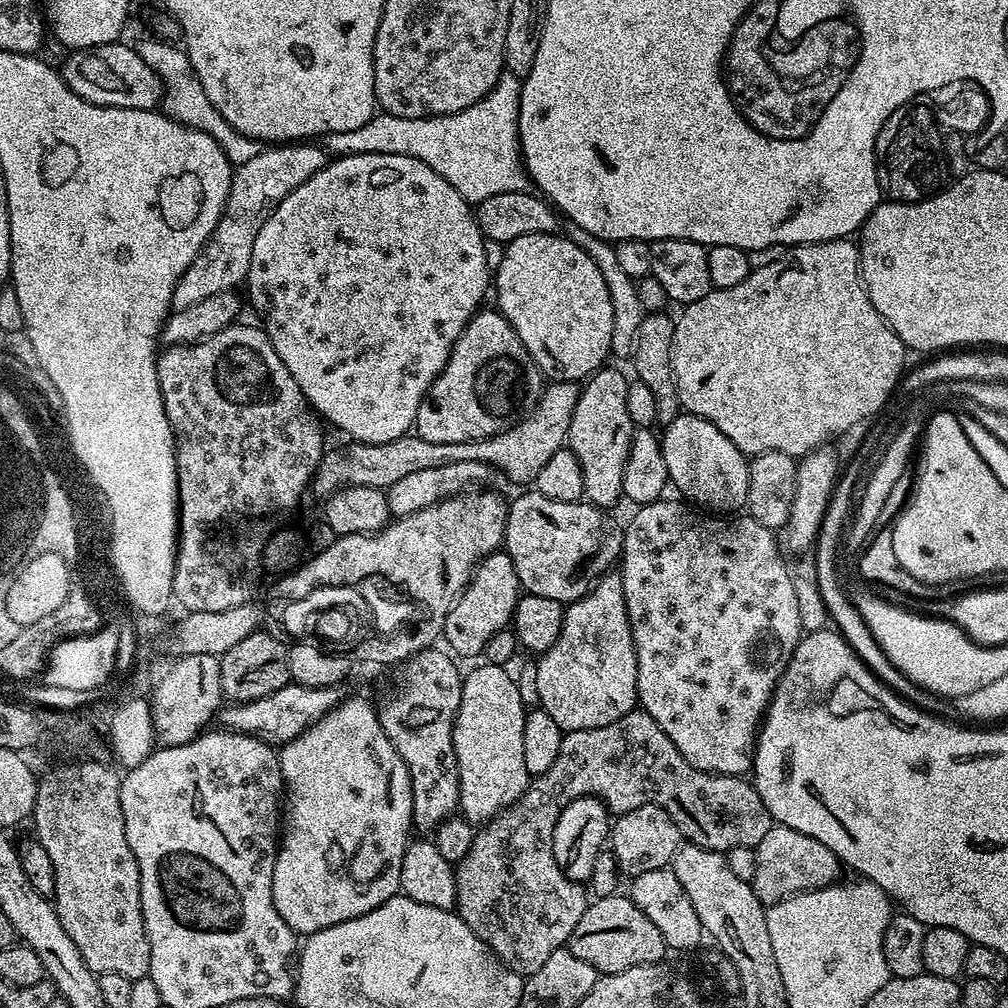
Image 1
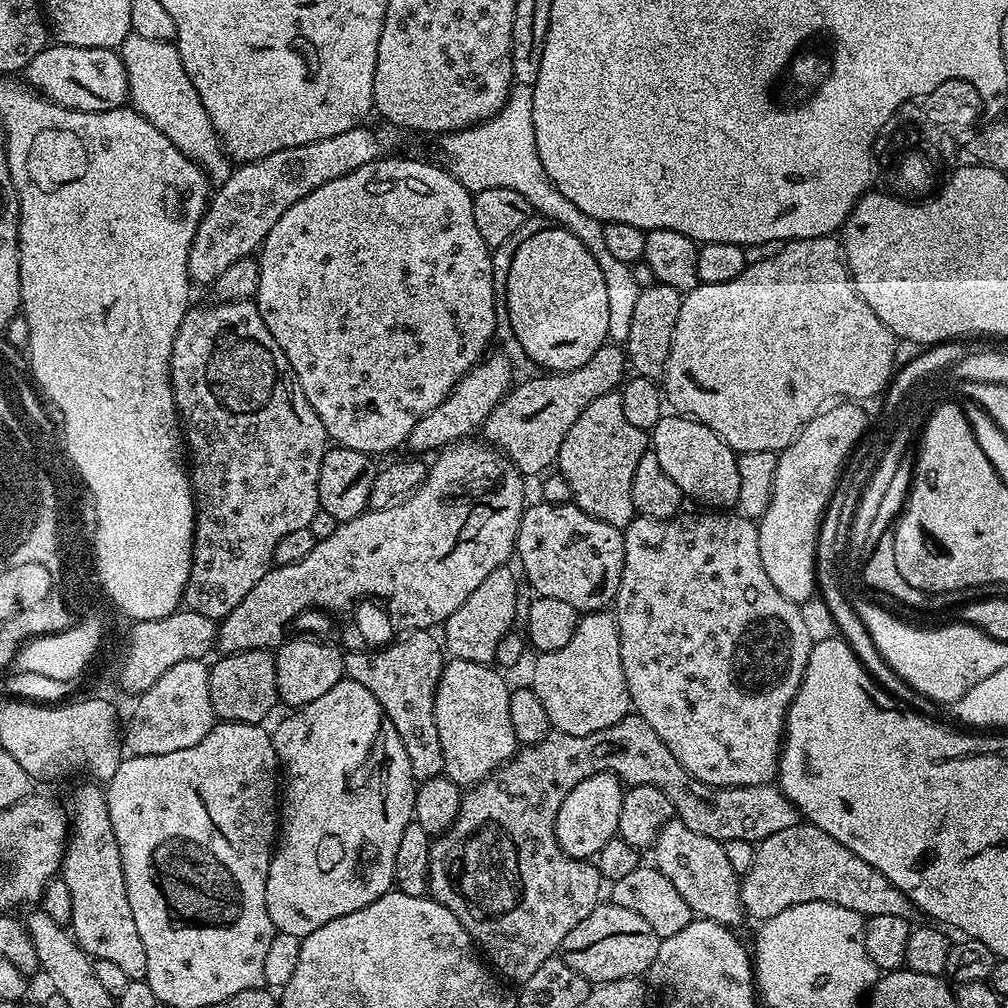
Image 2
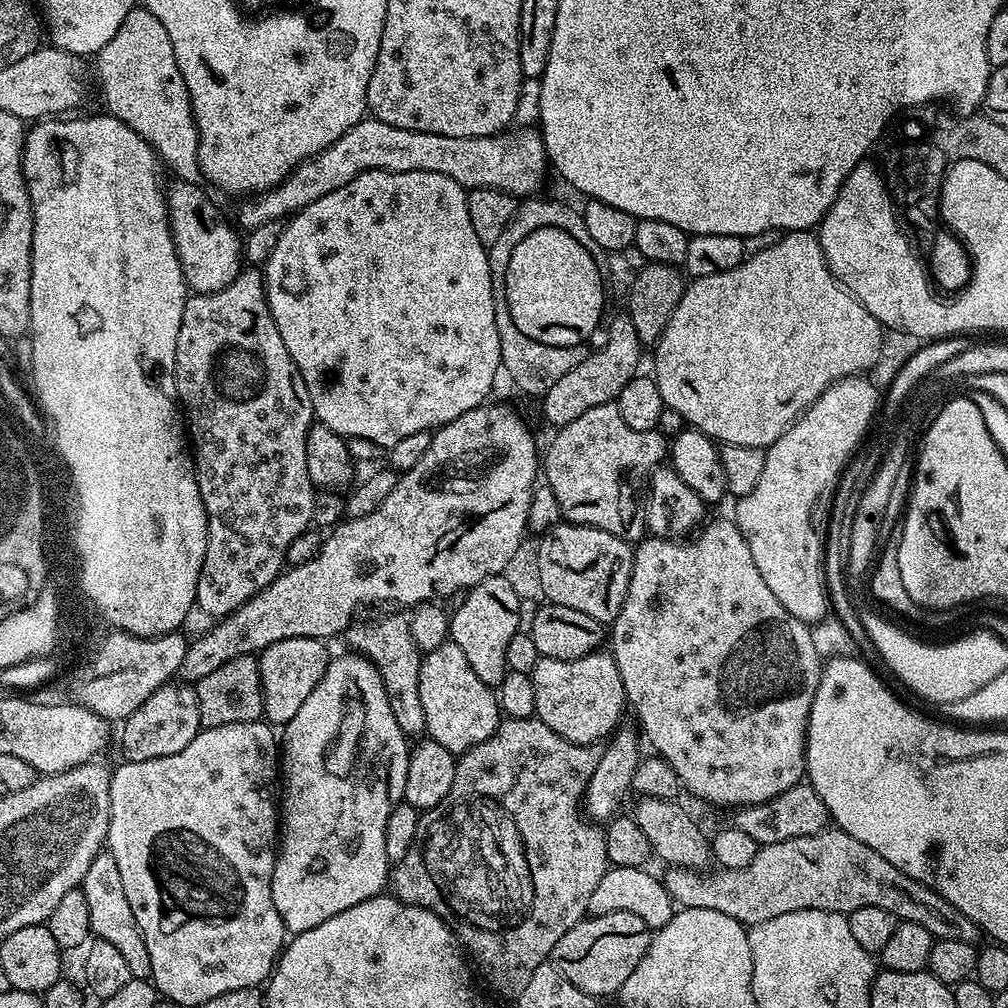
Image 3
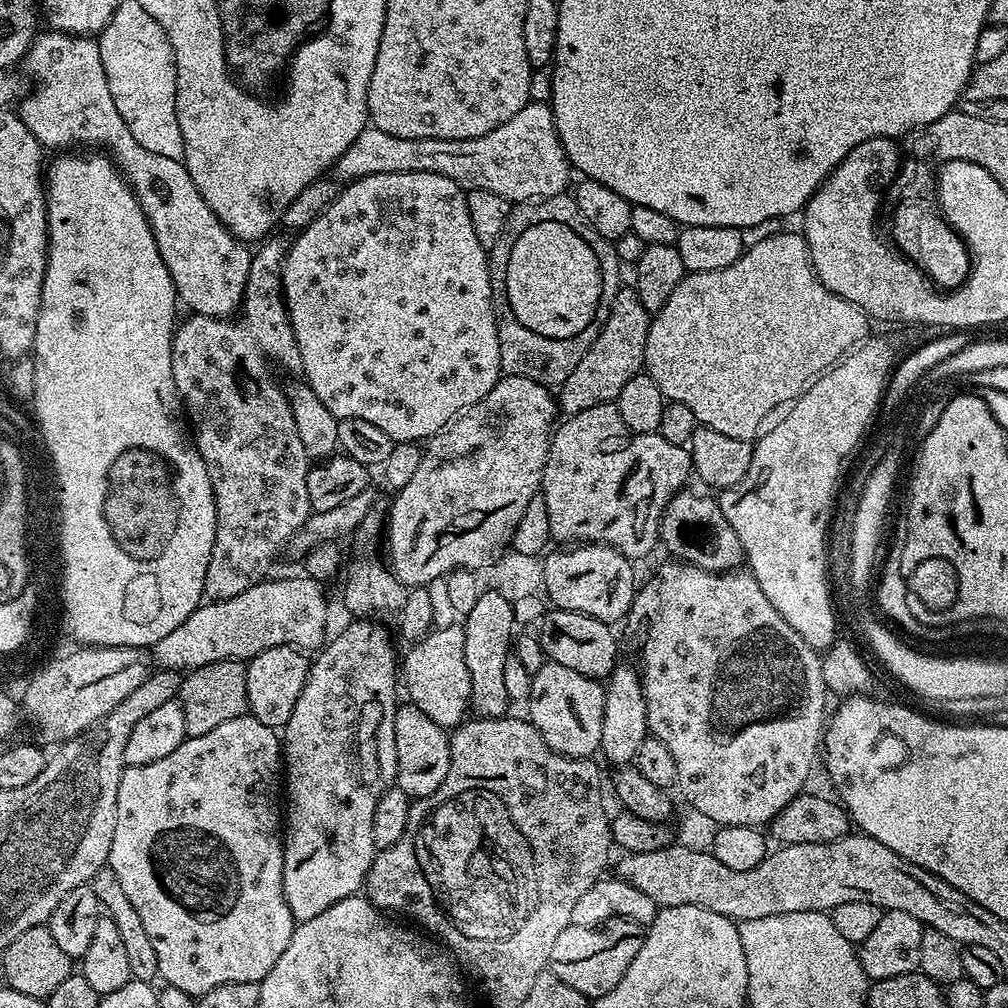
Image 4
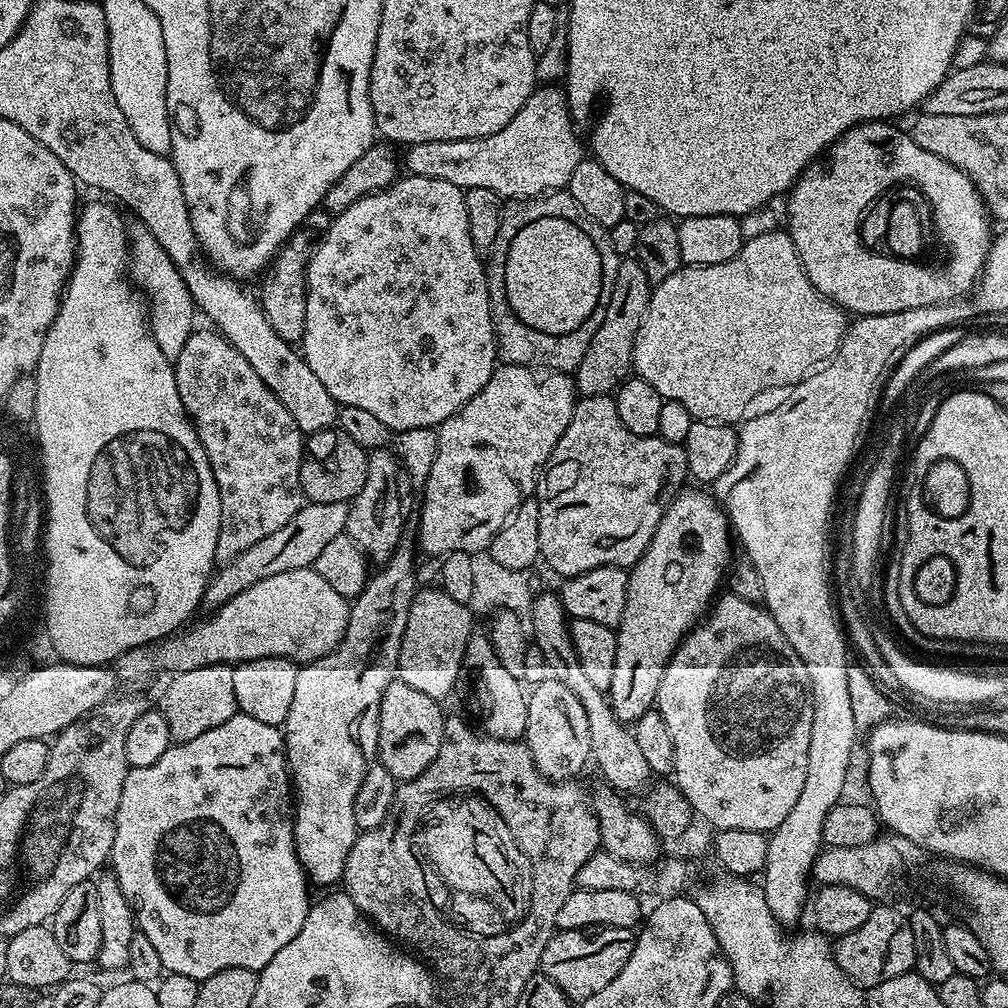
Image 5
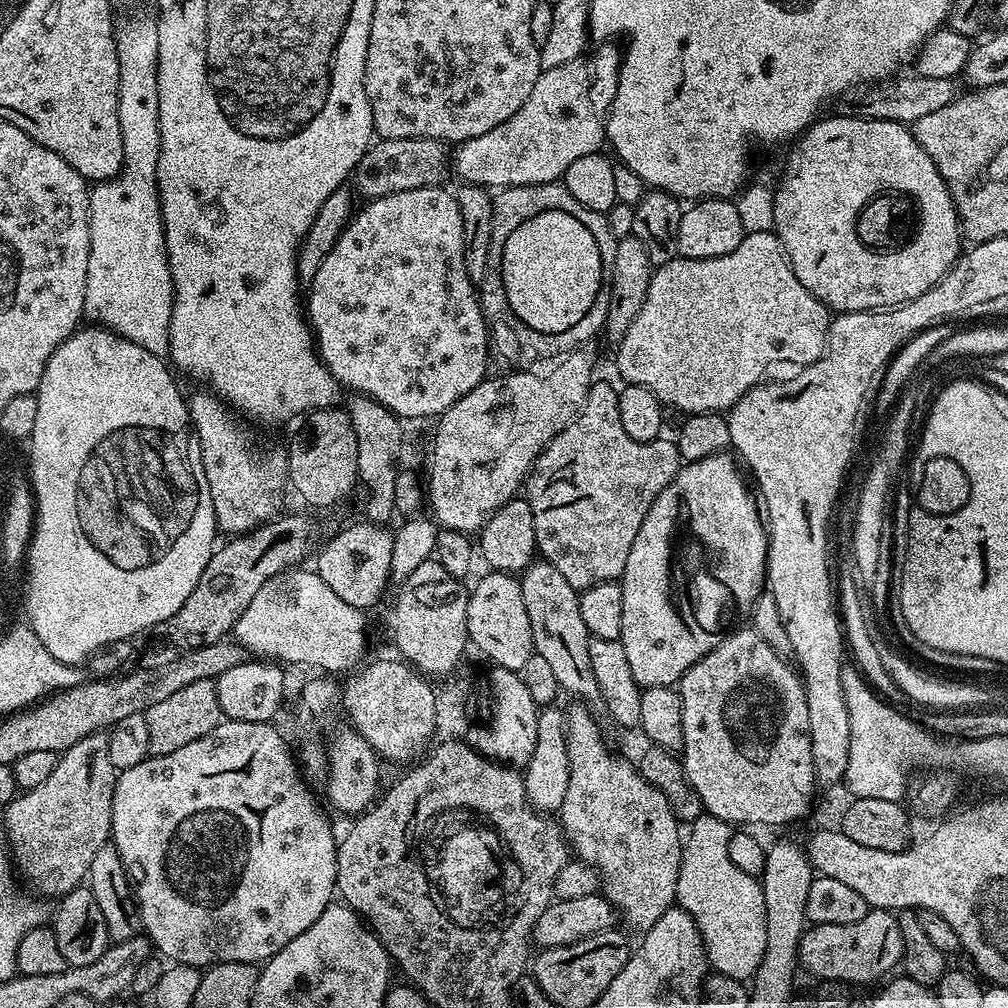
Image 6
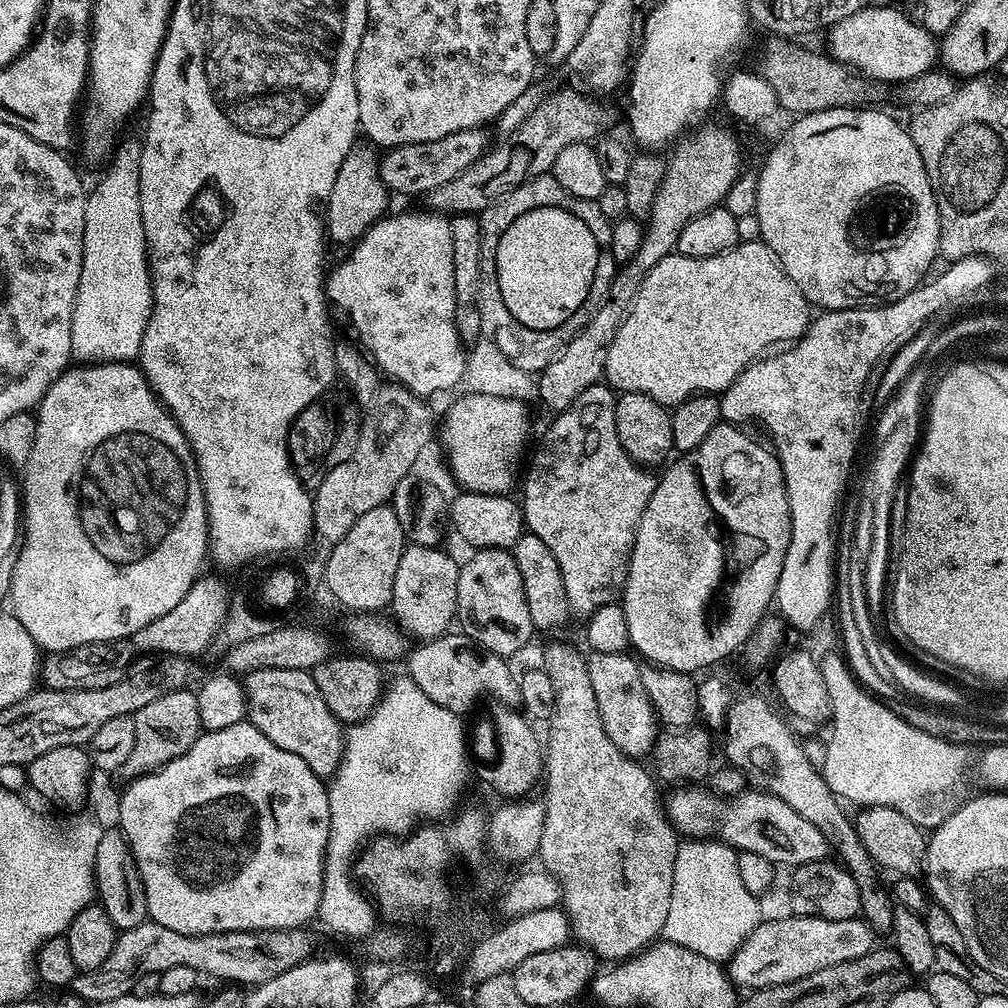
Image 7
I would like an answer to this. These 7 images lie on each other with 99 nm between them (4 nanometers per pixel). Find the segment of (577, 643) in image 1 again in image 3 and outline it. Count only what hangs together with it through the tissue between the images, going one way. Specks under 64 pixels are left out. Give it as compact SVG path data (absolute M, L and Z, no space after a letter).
M597 650L573 660L542 658L530 675L534 682L535 719L546 722L554 734L575 744L590 745L617 731L620 715L626 712L626 701L611 651Z

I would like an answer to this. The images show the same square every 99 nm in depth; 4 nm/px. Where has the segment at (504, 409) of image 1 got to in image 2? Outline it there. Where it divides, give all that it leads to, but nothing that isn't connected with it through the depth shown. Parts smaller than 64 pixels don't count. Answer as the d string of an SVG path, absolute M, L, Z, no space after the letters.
M503 354L485 355L479 364L475 364L462 379L456 383L451 394L438 406L434 406L434 410L430 410L430 414L426 414L418 422L418 426L414 426L414 430L410 430L406 441L407 447L412 447L416 454L424 454L420 452L439 453L448 447L449 444L456 443L457 440L463 440L471 437L475 430L483 429L486 418L494 406L498 406L498 402L508 395L513 387L512 372L514 373L514 365L507 356Z

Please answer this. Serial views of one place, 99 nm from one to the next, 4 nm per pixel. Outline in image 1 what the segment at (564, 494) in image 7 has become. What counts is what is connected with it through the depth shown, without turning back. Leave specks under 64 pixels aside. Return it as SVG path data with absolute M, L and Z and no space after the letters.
M605 366L592 373L583 381L580 397L574 406L574 418L570 418L568 427L567 447L572 449L578 458L578 466L582 466L584 495L587 503L597 504L605 510L615 509L616 503L622 500L622 470L626 470L626 458L631 450L634 425L630 418L630 410L626 410L626 390L630 383L629 377L624 377L616 368Z

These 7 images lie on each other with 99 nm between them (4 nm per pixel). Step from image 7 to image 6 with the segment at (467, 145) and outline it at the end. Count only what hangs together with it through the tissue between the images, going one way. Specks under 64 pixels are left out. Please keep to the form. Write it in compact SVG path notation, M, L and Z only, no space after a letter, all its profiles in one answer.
M377 139L369 148L368 153L360 159L354 173L356 180L355 191L361 192L364 198L375 198L378 196L389 196L402 190L418 190L419 188L434 188L445 183L448 172L450 176L450 148L443 140L381 140Z

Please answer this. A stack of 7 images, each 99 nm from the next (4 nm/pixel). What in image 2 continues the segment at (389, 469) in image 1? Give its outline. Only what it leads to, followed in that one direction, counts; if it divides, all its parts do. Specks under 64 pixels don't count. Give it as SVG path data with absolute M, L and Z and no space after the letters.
M609 342L603 344L594 358L590 358L590 362L580 368L569 372L540 374L544 376L524 380L521 384L519 381L486 418L482 429L483 439L502 450L521 476L531 478L547 473L556 463L562 438L566 438L570 426L578 422L578 414L582 414L582 410L590 406L594 398L602 398L602 394L617 391L626 376L624 368L626 372L625 349Z

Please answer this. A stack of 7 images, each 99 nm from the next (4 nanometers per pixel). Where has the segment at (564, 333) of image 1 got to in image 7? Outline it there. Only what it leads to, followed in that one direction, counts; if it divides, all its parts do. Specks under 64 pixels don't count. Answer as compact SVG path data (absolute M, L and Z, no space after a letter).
M561 208L530 210L530 214L522 214L510 225L510 230L502 234L502 242L498 242L496 270L506 310L510 310L510 314L530 330L541 332L567 324L587 303L601 255L602 250L598 242L594 242L594 234L590 234L590 226L586 226L582 218L574 218L574 214Z

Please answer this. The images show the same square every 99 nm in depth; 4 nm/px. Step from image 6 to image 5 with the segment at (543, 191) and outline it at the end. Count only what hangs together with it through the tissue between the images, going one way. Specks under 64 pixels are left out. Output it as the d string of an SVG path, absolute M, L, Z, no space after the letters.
M557 190L542 196L532 196L528 200L518 200L508 207L503 209L500 217L498 238L494 238L494 246L486 253L488 293L490 294L490 306L492 307L492 327L496 330L496 347L499 359L506 364L530 366L530 358L534 356L534 348L536 348L536 344L540 346L538 334L532 334L532 328L526 326L526 322L522 322L515 316L506 298L506 254L510 254L510 242L514 242L514 234L518 234L518 230L522 226L534 222L538 216L566 218L566 222L574 222L574 226L581 228L590 238L590 242L594 242L594 246L598 250L600 261L602 262L602 293L604 294L612 291L612 283L618 274L618 266L622 256L621 253L616 253L616 244L612 241L613 233L609 229L602 227L598 222L594 222L594 218L590 218L590 214L586 214L586 210L582 210L582 206L578 206L578 202L574 202L574 198L567 190Z

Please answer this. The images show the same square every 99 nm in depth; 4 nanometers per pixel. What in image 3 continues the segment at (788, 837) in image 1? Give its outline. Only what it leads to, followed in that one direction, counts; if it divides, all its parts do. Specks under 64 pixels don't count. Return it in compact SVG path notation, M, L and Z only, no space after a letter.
M829 826L818 834L786 838L782 842L757 847L754 862L750 862L750 866L742 866L742 870L720 868L716 872L708 870L701 874L696 870L669 867L667 871L662 876L662 883L670 894L673 905L680 908L719 910L722 914L730 914L730 918L745 926L766 922L770 918L778 918L778 914L790 914L794 910L826 910L847 914L862 906L878 906L896 917L897 921L926 926L933 938L976 942L982 936L982 929L973 920L966 918L962 910L950 906L950 902L946 902L946 898L939 896L933 888L902 874L902 870L898 870L898 866L890 866L890 862L886 862L886 858L882 858L878 850L870 850L866 842L850 838L850 834L835 826Z

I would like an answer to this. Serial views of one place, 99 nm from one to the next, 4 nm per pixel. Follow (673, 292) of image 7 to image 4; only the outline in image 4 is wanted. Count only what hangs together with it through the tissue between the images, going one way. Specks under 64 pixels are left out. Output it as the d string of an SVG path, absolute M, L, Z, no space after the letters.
M781 230L778 234L774 234L774 238L766 238L763 242L758 242L758 246L745 248L738 258L738 262L734 262L722 270L689 272L680 279L678 286L674 286L674 294L670 294L670 298L666 298L666 306L662 306L662 310L658 310L651 317L646 334L644 368L646 375L658 386L665 401L672 403L673 400L674 403L689 408L697 425L713 428L718 430L718 434L726 434L730 438L755 441L758 433L765 427L764 419L775 408L783 409L785 406L791 405L817 376L824 375L833 364L857 347L869 335L868 324L870 325L869 317L861 308L838 298L833 292L826 290L826 286L822 286L822 282L816 277L816 271L812 269L812 259L803 235L799 231Z

